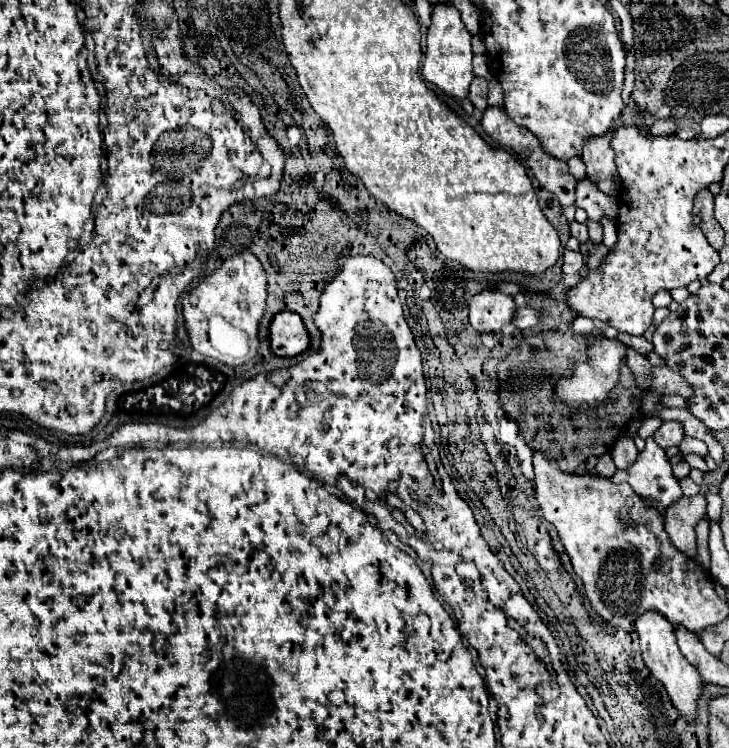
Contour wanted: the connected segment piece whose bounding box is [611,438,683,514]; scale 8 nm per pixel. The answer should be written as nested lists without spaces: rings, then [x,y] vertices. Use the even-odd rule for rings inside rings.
[[[653,438],[647,440],[645,450],[637,456],[635,464],[625,470],[617,470],[611,480],[615,484],[631,484],[639,496],[653,500],[661,514],[665,514],[665,510],[683,496],[665,452],[655,444]]]

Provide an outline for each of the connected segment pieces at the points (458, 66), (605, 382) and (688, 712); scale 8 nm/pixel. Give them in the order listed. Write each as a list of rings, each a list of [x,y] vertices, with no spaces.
[[[437,4],[433,8],[433,18],[427,34],[427,52],[425,62],[421,68],[421,74],[427,82],[435,84],[441,92],[445,92],[451,98],[463,100],[469,94],[469,84],[473,80],[471,70],[471,34],[465,28],[461,14],[455,6]]]
[[[591,338],[587,344],[589,344],[587,360],[577,362],[575,374],[571,378],[559,380],[559,386],[557,386],[557,398],[573,408],[575,408],[575,404],[581,404],[581,402],[589,404],[589,406],[597,406],[601,402],[611,400],[611,390],[617,382],[619,368],[625,364],[625,348],[627,346],[623,346],[623,342],[609,340],[609,338]]]
[[[647,612],[647,614],[637,618],[635,630],[639,634],[641,658],[643,658],[645,666],[665,686],[665,690],[671,698],[671,704],[677,708],[679,716],[683,716],[687,722],[693,722],[697,716],[697,700],[699,700],[699,694],[703,694],[705,680],[679,652],[677,638],[675,638],[671,624],[667,624],[667,620],[663,620],[663,616],[655,616],[655,612]]]

